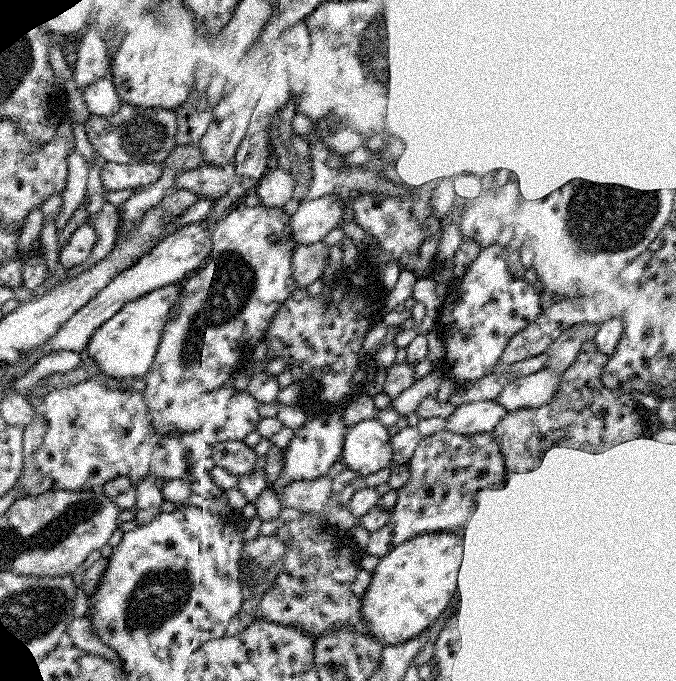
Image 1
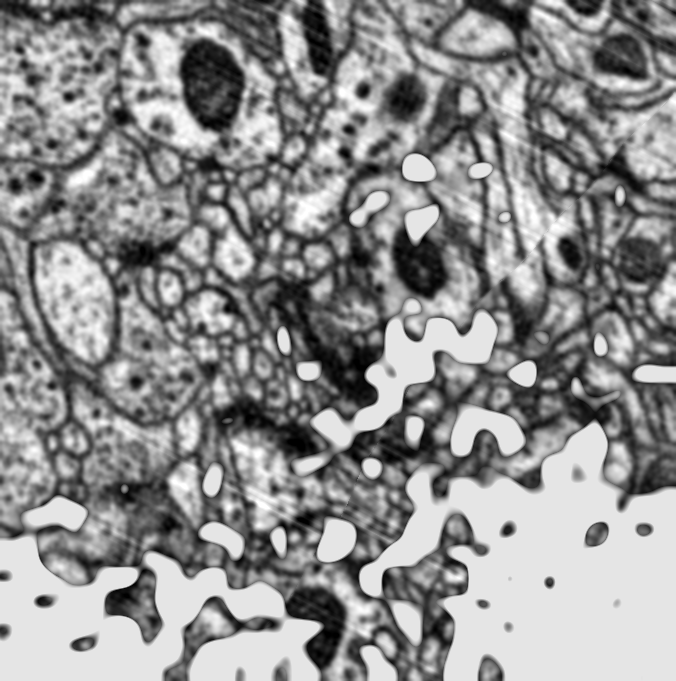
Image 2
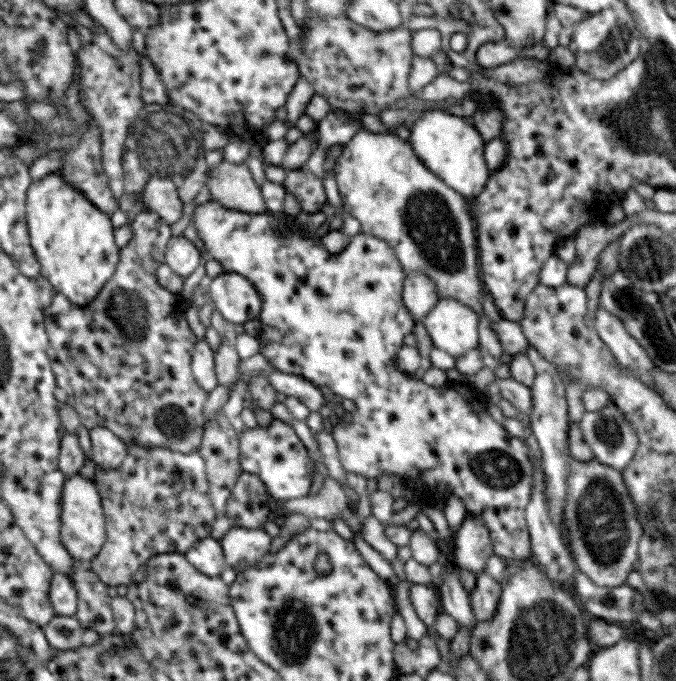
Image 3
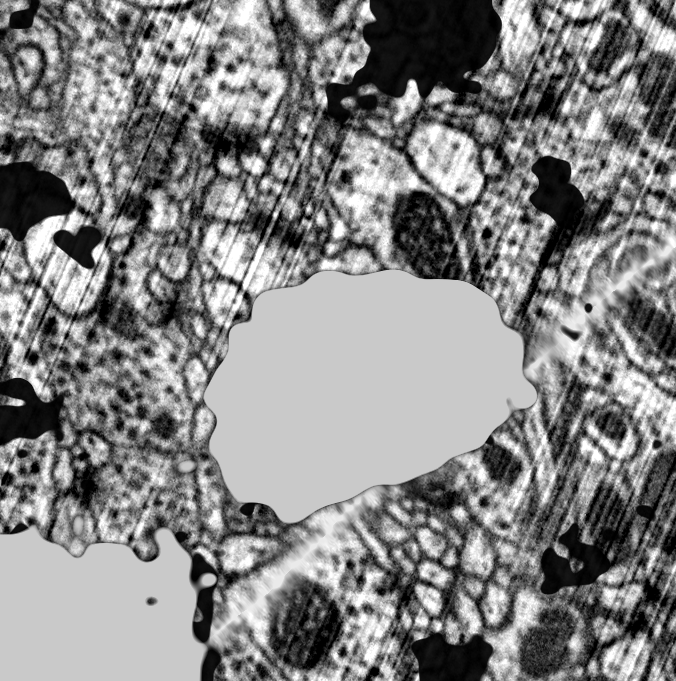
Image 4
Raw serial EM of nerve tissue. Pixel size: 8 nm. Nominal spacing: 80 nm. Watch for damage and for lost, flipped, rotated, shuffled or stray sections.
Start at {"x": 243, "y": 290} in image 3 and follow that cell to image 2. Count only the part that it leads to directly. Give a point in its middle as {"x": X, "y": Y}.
{"x": 210, "y": 312}

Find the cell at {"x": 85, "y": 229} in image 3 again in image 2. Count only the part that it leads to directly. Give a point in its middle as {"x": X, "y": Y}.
{"x": 78, "y": 299}

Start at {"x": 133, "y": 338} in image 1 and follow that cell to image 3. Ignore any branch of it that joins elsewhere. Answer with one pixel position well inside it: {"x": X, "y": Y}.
{"x": 454, "y": 150}

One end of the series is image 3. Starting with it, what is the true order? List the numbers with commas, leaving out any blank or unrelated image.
3, 4, 1, 2

